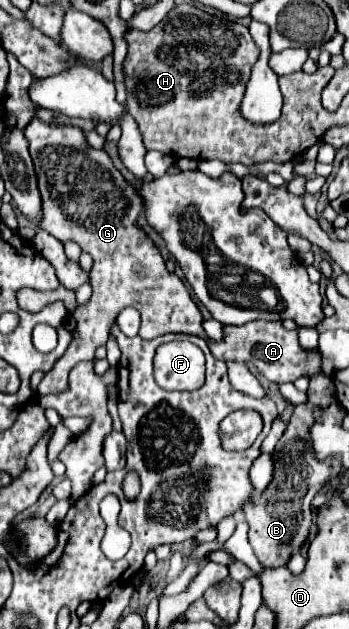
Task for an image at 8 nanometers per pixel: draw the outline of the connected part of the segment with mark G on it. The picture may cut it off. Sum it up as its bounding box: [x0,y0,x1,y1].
[25,118,207,396]

